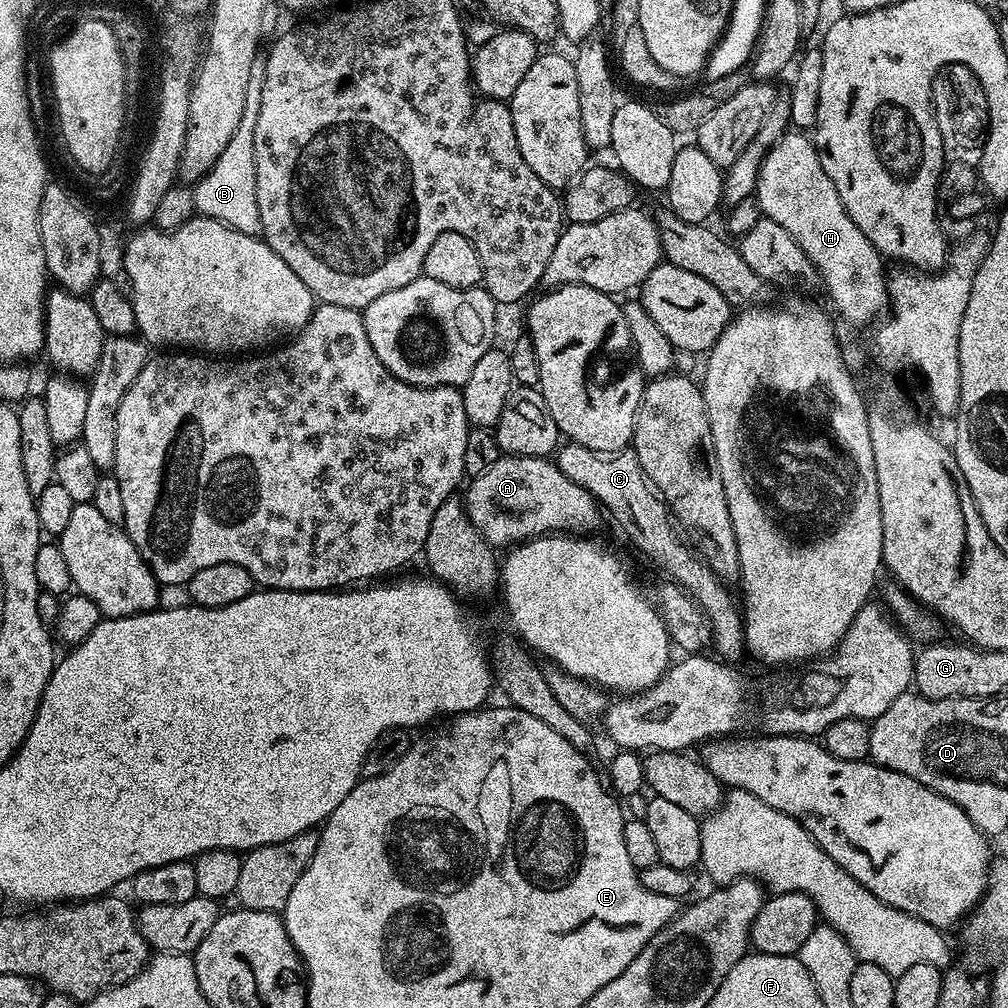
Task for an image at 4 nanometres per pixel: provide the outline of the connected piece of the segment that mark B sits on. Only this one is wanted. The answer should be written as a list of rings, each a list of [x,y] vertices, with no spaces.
[[[258,58],[250,70],[250,82],[246,82],[246,106],[242,106],[242,122],[234,130],[234,138],[218,154],[218,162],[201,180],[195,181],[192,197],[196,212],[222,222],[247,236],[259,237],[260,215],[256,193],[256,167],[254,166],[254,126],[258,126],[258,109],[262,107],[264,85],[264,60]]]

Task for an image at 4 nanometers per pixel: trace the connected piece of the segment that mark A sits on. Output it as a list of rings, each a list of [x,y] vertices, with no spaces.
[[[501,455],[500,461],[486,474],[471,477],[468,493],[462,499],[468,510],[470,522],[484,535],[484,539],[493,546],[515,546],[526,540],[535,540],[538,536],[549,534],[592,534],[600,524],[601,505],[578,482],[570,482],[566,474],[551,459],[543,456]]]

